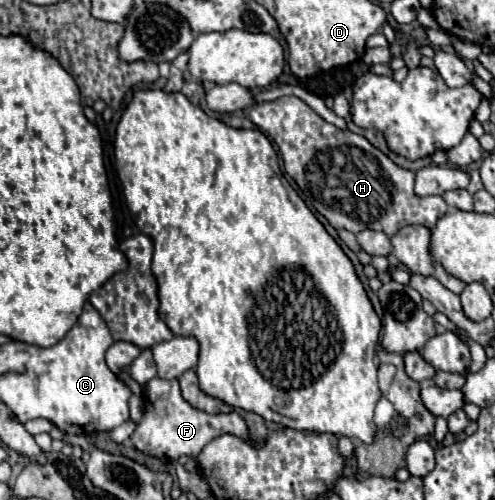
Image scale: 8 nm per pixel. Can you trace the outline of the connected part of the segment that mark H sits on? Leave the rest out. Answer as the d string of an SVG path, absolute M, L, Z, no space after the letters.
M295 96L255 104L243 112L263 134L275 140L285 162L285 172L335 230L345 228L357 234L371 228L393 236L405 224L423 224L433 228L435 222L449 210L441 196L415 196L415 174L411 170L403 170L393 164L363 136L327 124Z

